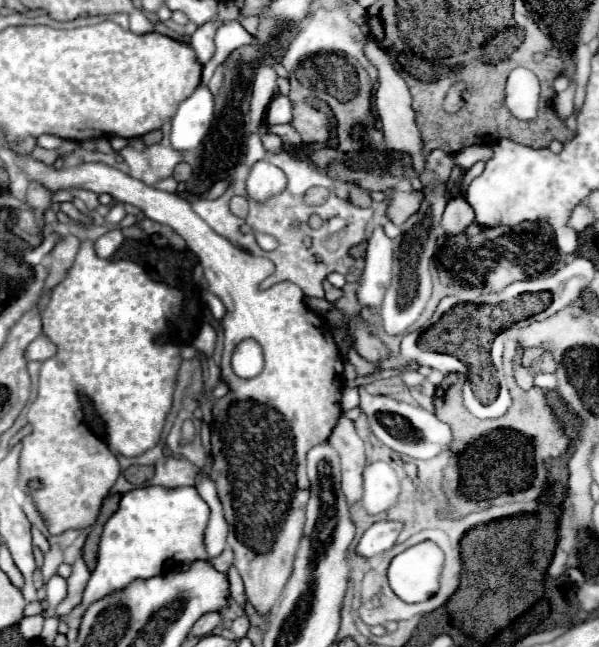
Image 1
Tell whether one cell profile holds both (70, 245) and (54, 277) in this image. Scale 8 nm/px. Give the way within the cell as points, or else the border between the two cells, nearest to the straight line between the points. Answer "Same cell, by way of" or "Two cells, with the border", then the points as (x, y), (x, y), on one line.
Same cell, by way of (67, 261)

